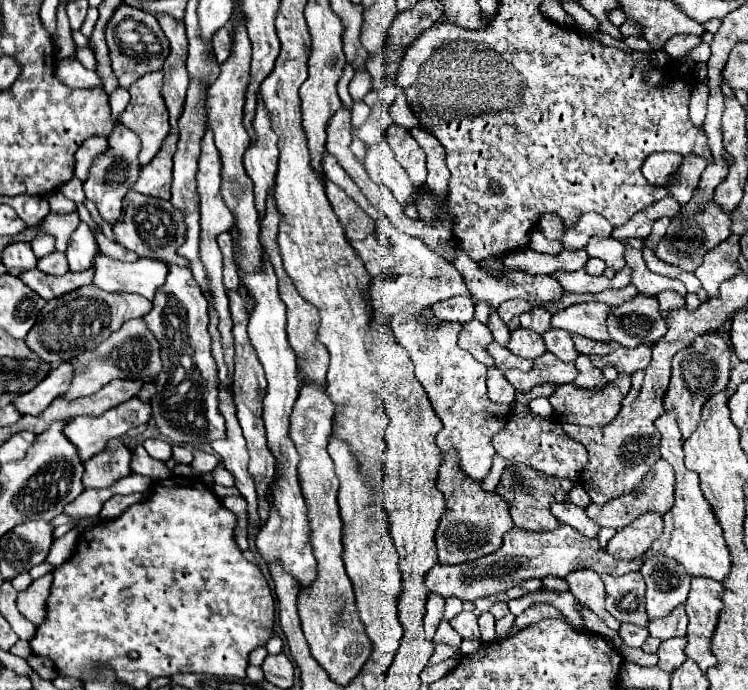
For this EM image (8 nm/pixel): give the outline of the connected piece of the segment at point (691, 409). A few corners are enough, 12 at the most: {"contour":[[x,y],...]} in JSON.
{"contour":[[720,333],[674,355],[664,411],[688,439],[726,391],[732,351]]}

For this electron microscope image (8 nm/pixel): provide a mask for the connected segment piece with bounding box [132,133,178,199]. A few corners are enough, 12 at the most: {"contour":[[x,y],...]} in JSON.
{"contour":[[170,133],[154,159],[142,167],[134,191],[170,199],[172,155]]}

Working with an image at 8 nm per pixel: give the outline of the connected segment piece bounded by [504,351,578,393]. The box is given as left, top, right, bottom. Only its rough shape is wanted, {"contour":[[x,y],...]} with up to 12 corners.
{"contour":[[546,351],[530,371],[504,377],[526,393],[544,383],[572,383],[578,371]]}

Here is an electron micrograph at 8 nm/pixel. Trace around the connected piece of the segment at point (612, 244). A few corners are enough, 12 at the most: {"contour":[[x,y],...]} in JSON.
{"contour":[[592,237],[588,255],[598,255],[614,271],[626,265],[622,243]]}

